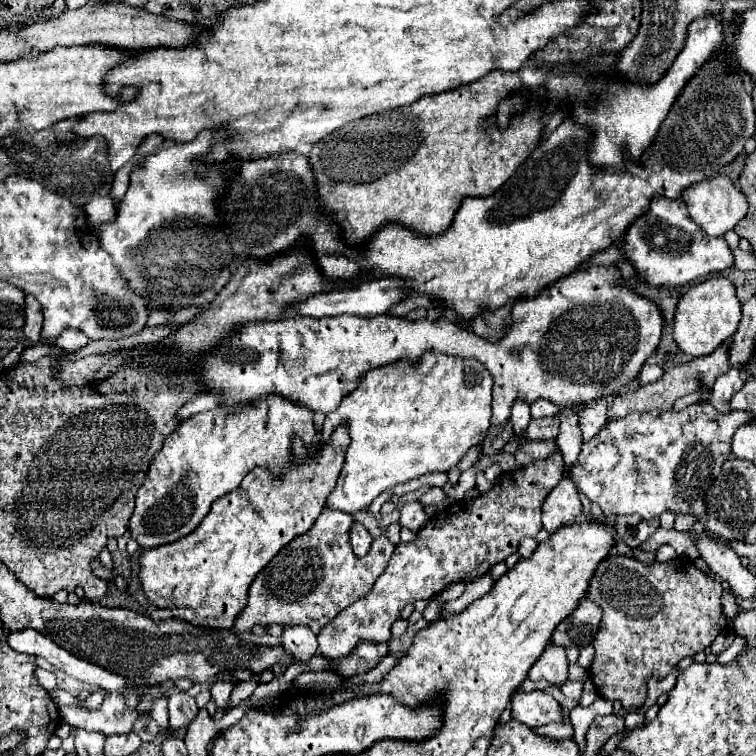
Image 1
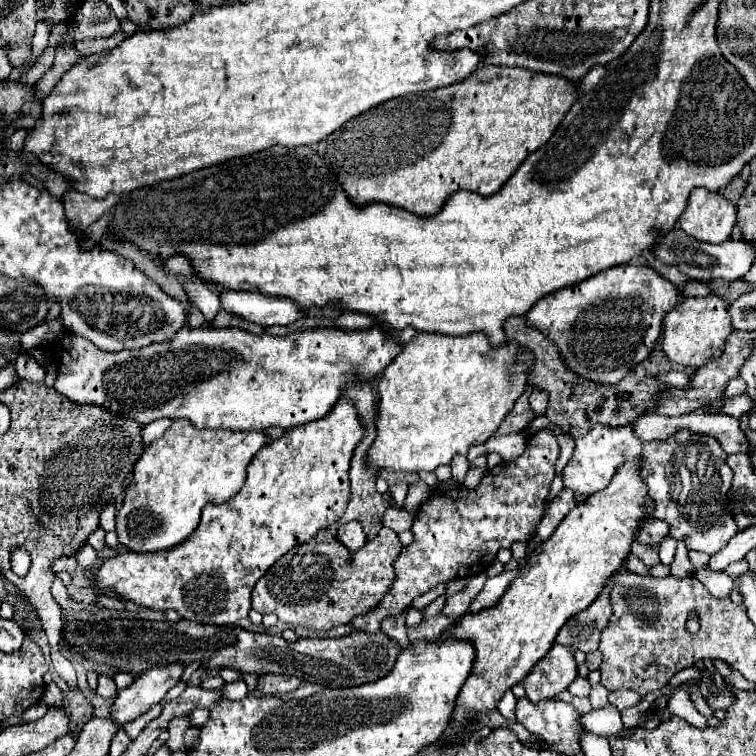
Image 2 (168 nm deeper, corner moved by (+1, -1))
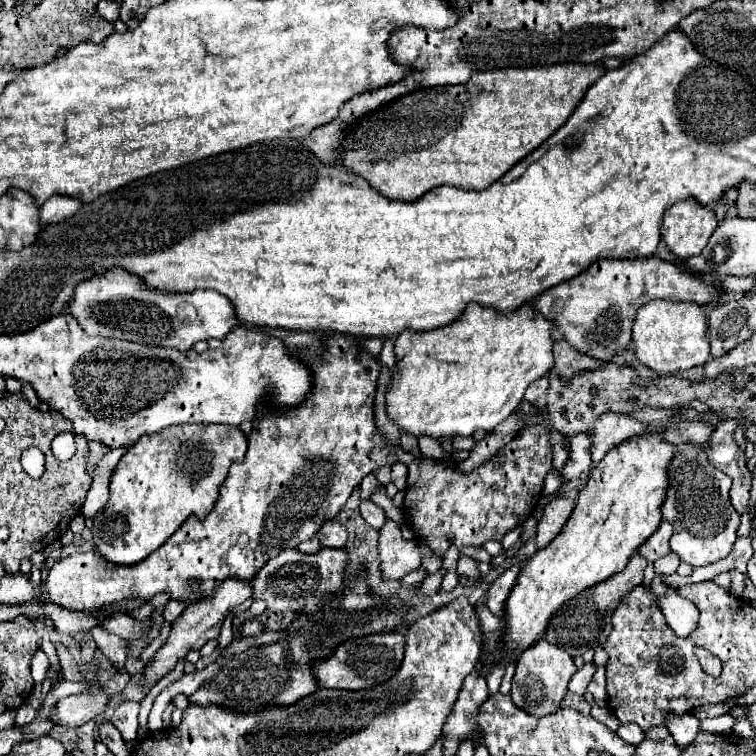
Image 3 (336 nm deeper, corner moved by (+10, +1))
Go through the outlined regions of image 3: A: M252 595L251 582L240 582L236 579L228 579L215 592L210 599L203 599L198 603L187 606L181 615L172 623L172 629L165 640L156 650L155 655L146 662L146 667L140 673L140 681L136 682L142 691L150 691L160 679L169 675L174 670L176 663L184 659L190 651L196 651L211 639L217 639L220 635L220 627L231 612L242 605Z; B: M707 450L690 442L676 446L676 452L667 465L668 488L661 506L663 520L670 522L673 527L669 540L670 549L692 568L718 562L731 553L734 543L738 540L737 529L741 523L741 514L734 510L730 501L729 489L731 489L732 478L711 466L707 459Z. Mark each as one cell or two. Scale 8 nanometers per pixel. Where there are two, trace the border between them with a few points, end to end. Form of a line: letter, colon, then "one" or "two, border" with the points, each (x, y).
A: one
B: one

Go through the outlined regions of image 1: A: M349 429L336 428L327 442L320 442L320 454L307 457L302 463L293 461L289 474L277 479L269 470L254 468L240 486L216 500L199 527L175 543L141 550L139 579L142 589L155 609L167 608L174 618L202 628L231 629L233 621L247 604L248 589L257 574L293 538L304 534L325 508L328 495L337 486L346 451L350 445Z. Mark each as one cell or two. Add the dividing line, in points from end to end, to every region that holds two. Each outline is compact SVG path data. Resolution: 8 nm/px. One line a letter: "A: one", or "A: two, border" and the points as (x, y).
A: one

